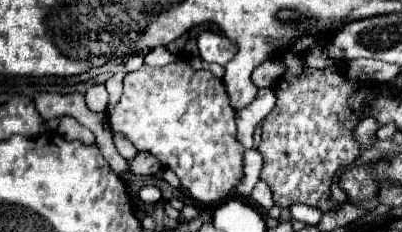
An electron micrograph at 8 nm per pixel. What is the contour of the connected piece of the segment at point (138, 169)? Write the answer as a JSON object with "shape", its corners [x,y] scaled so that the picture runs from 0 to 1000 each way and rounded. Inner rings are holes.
{"shape":[[[343,655],[338,681],[318,694],[323,733],[336,754],[383,754],[403,724],[403,703],[381,668]]]}

